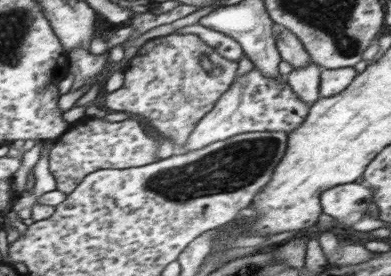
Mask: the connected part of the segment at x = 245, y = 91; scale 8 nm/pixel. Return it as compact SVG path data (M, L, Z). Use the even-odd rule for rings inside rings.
M252 68L249 72L236 78L236 82L224 92L223 96L215 103L215 106L195 124L188 137L188 142L182 147L174 149L174 154L188 154L194 150L200 150L208 144L221 141L231 136L245 132L288 132L294 131L300 123L304 122L310 104L304 103L287 84L284 75L268 78L258 68Z

